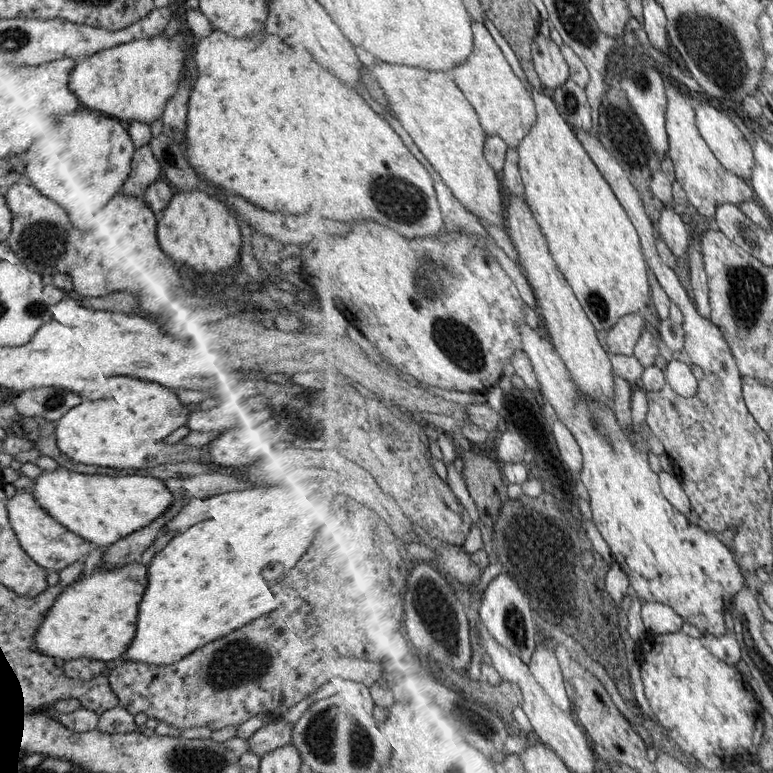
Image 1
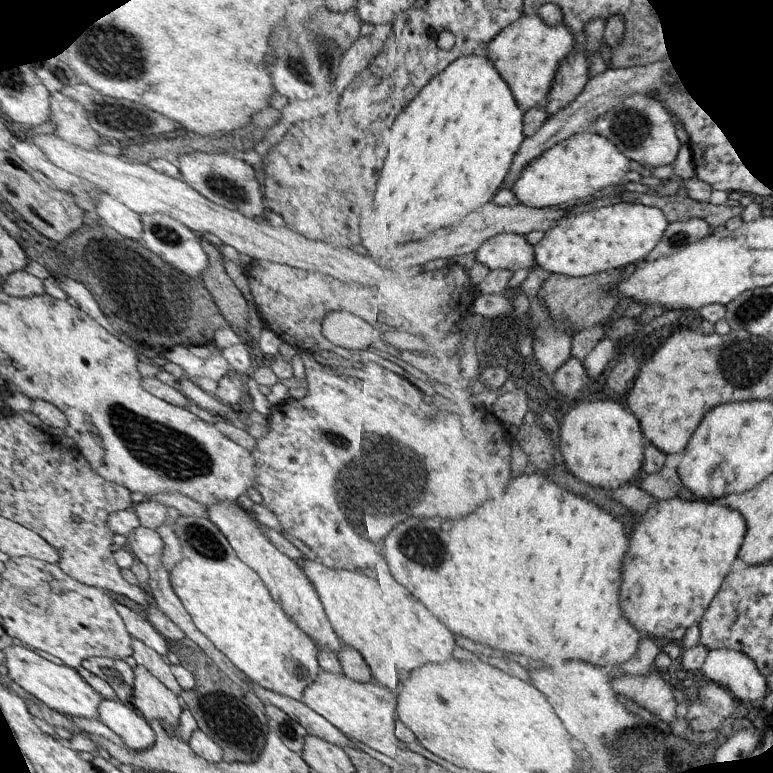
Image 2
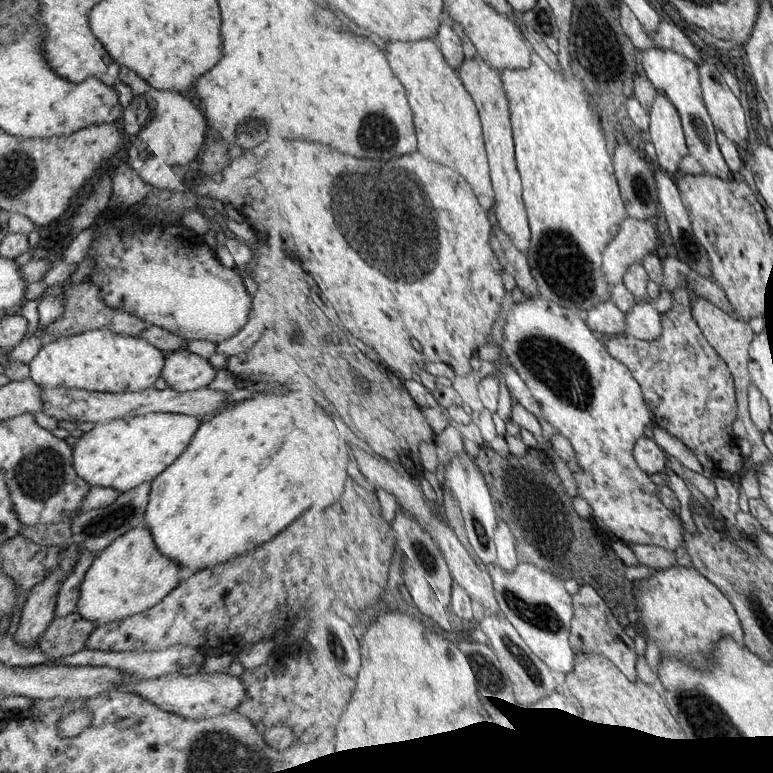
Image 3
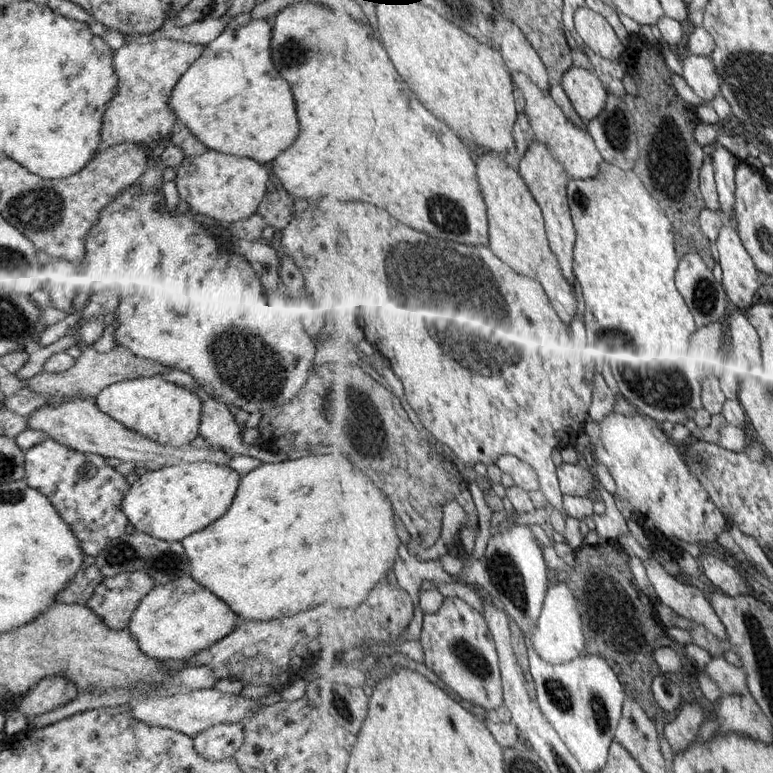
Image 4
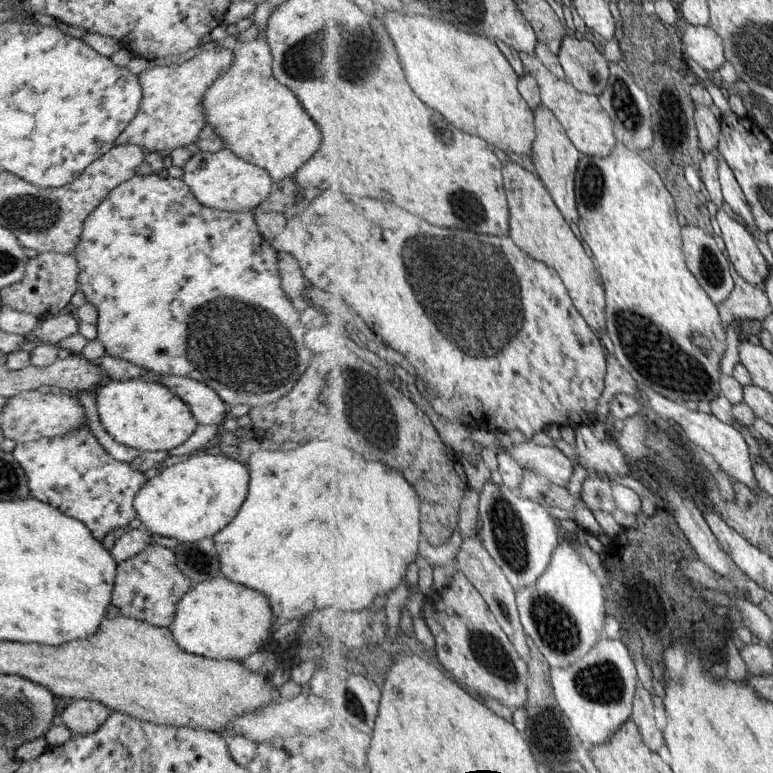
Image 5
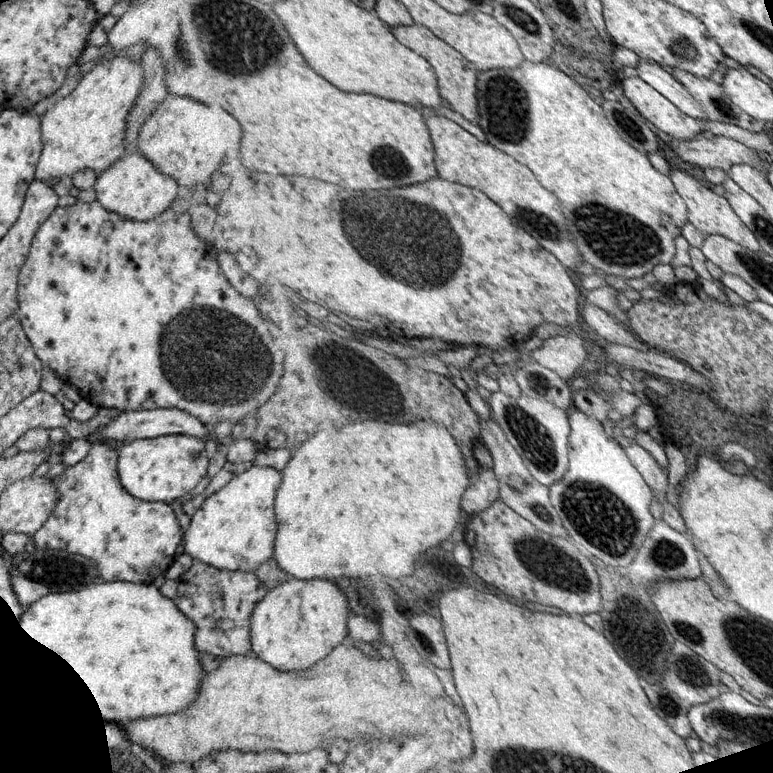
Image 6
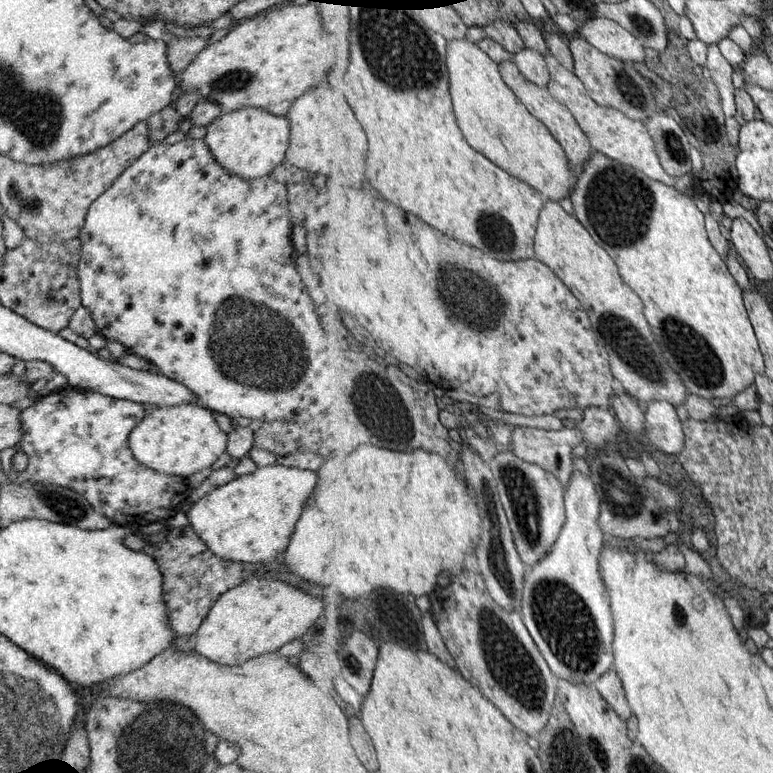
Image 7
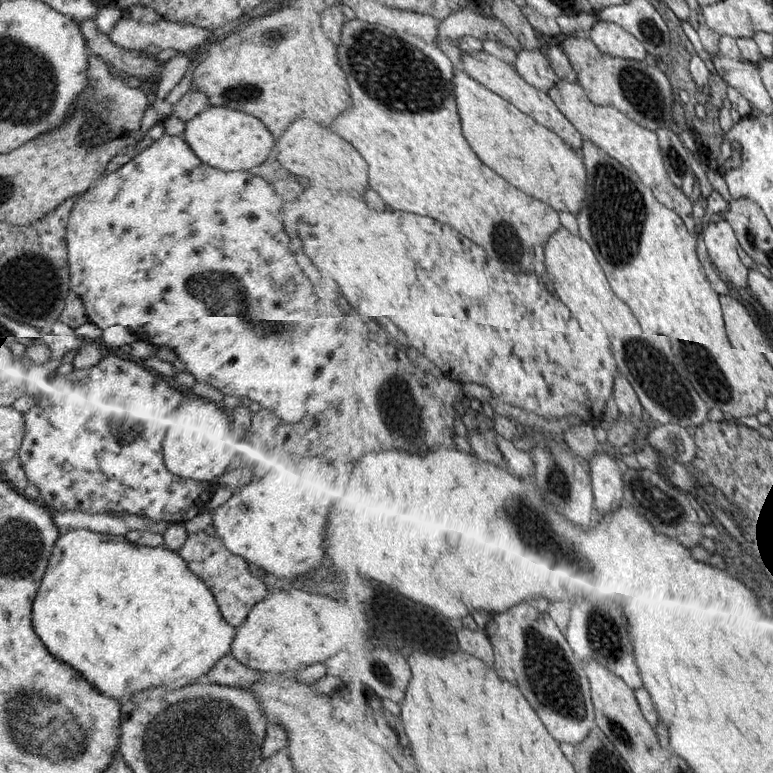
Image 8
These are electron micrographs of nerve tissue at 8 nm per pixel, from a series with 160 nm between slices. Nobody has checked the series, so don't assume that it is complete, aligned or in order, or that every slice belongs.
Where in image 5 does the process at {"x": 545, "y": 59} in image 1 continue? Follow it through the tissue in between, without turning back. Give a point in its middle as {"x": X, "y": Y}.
{"x": 584, "y": 64}

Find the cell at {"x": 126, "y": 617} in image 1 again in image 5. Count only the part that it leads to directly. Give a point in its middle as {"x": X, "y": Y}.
{"x": 219, "y": 619}

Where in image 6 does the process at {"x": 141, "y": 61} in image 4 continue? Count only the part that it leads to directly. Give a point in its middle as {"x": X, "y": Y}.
{"x": 88, "y": 129}

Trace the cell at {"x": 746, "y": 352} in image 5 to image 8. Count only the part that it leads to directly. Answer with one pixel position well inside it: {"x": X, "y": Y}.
{"x": 745, "y": 333}

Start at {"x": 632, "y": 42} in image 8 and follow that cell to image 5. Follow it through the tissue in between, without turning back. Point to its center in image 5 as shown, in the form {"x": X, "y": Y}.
{"x": 595, "y": 12}

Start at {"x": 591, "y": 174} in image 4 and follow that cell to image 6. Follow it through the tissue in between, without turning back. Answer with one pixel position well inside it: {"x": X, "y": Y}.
{"x": 488, "y": 45}

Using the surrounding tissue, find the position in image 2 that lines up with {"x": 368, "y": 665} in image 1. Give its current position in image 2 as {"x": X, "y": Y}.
{"x": 292, "y": 115}

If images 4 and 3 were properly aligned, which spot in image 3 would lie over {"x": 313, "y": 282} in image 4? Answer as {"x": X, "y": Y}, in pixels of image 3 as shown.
{"x": 260, "y": 210}

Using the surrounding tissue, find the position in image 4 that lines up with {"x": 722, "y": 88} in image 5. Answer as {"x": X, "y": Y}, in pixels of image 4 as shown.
{"x": 738, "y": 126}

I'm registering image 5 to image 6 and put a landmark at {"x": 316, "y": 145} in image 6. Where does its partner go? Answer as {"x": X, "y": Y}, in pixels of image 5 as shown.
{"x": 419, "y": 179}

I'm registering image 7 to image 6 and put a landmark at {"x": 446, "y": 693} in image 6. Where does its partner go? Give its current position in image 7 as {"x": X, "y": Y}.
{"x": 350, "y": 732}

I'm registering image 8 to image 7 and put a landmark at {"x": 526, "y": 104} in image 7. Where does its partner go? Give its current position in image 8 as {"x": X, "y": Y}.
{"x": 518, "y": 109}

